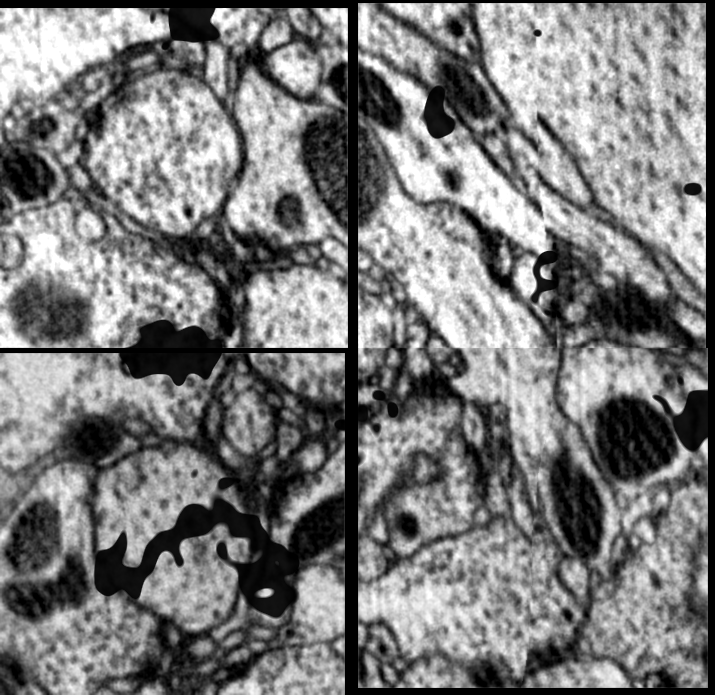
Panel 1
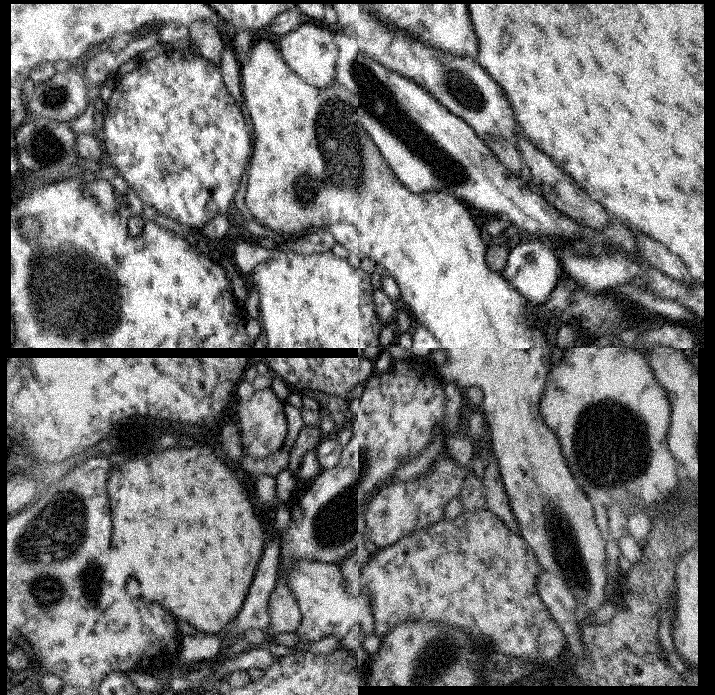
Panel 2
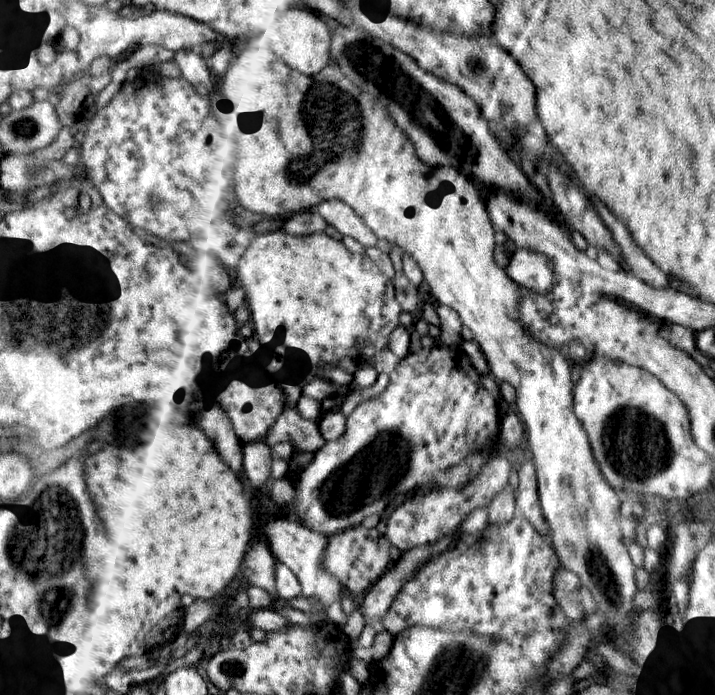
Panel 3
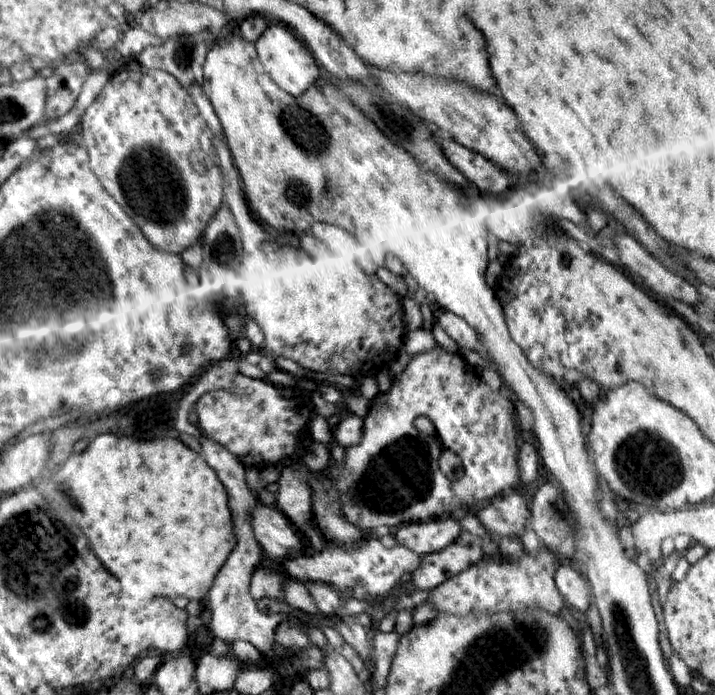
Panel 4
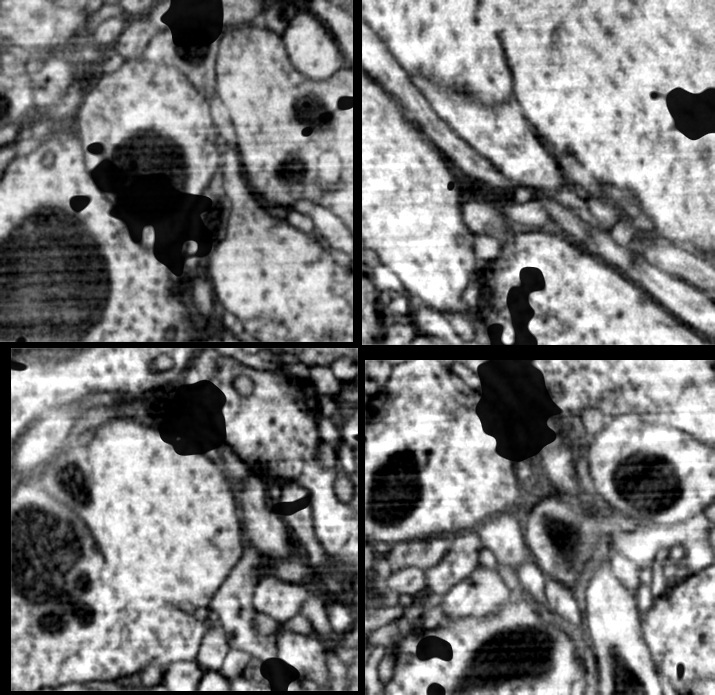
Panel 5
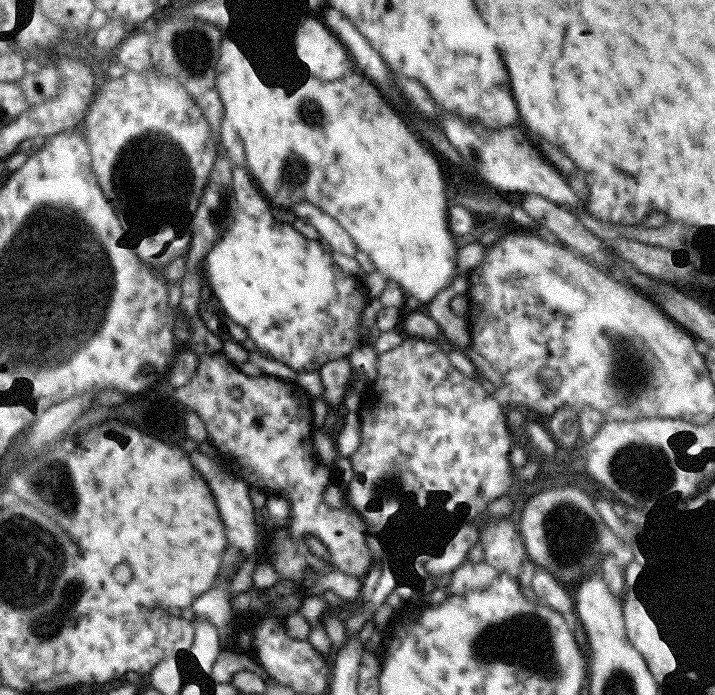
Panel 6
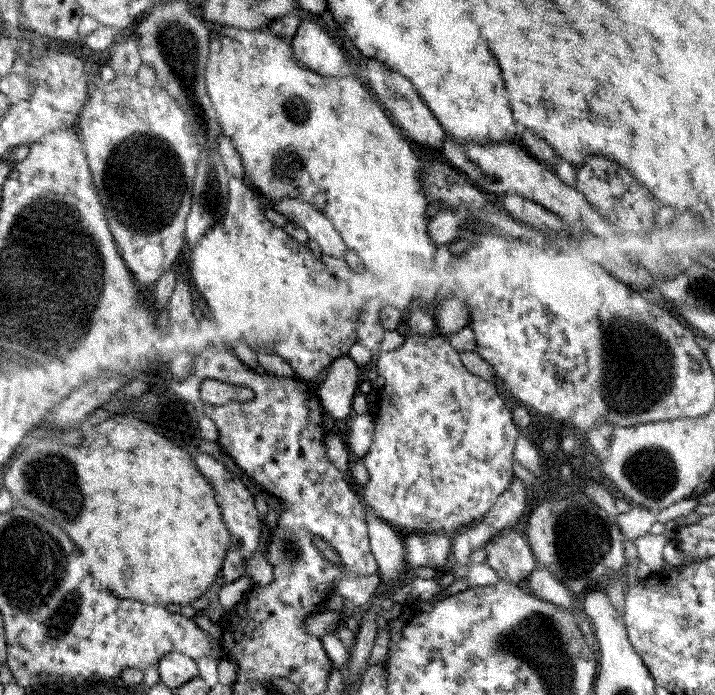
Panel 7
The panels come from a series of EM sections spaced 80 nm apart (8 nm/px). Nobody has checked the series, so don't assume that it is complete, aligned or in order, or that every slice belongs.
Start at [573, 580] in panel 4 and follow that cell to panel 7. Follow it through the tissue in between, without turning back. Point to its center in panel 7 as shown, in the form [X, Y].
[542, 583]

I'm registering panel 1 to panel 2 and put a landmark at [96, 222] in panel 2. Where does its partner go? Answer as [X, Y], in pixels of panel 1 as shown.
[74, 244]

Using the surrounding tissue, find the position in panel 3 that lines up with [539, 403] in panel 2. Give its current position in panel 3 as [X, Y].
[568, 401]

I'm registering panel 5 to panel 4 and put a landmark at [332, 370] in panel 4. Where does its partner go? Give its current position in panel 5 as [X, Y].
[327, 360]

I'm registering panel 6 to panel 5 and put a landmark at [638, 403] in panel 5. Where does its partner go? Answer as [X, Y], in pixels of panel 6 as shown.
[631, 391]

